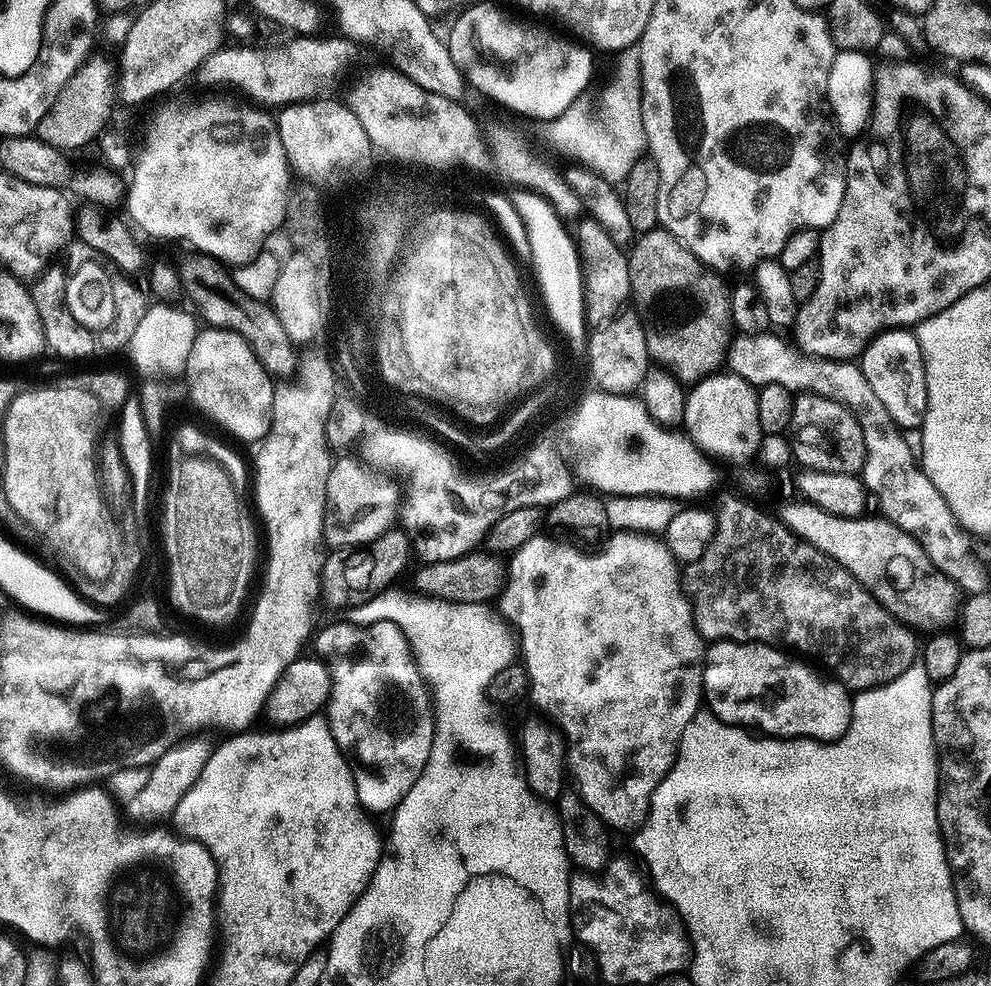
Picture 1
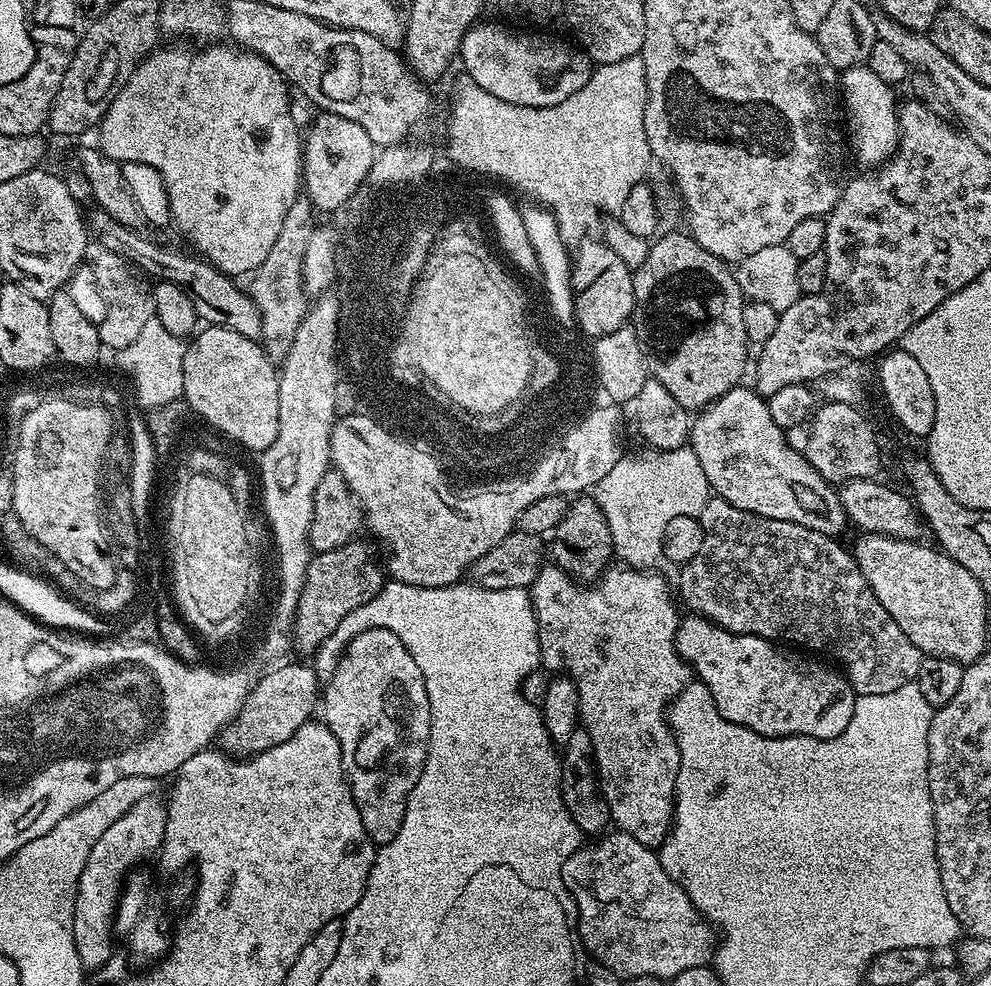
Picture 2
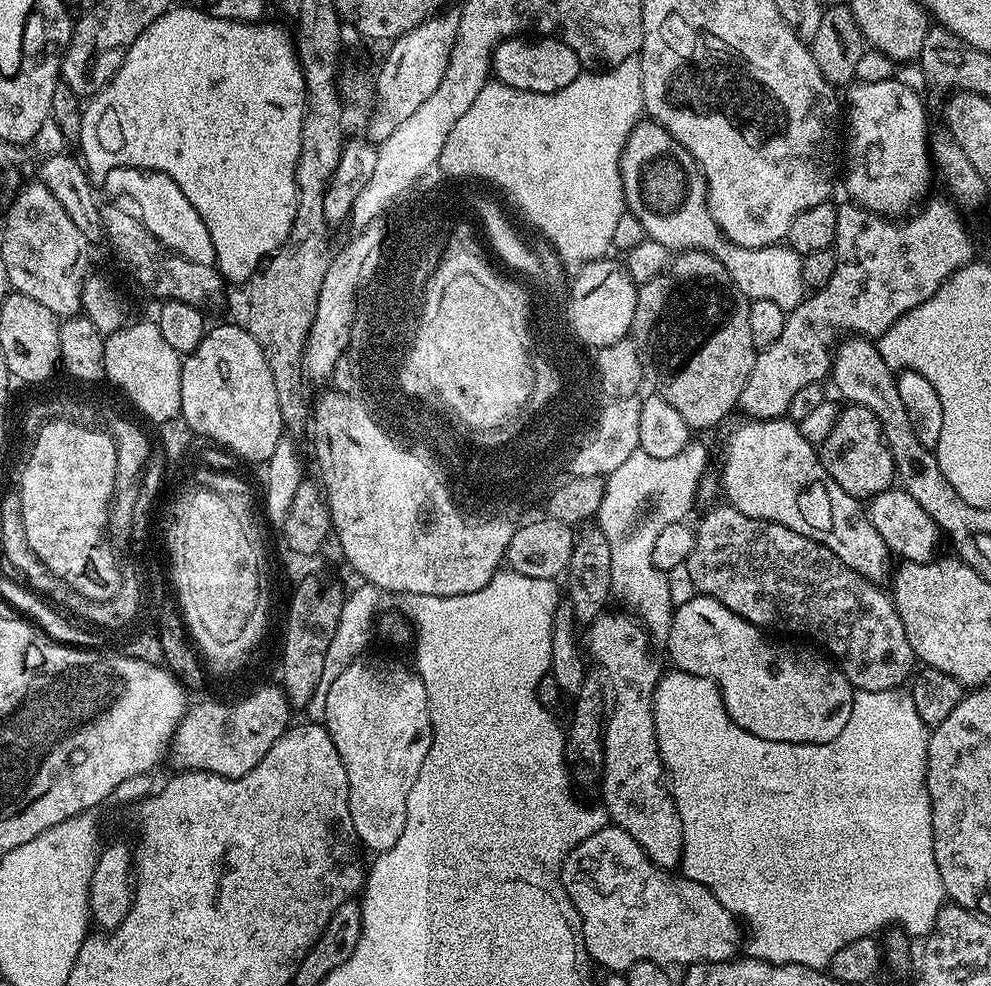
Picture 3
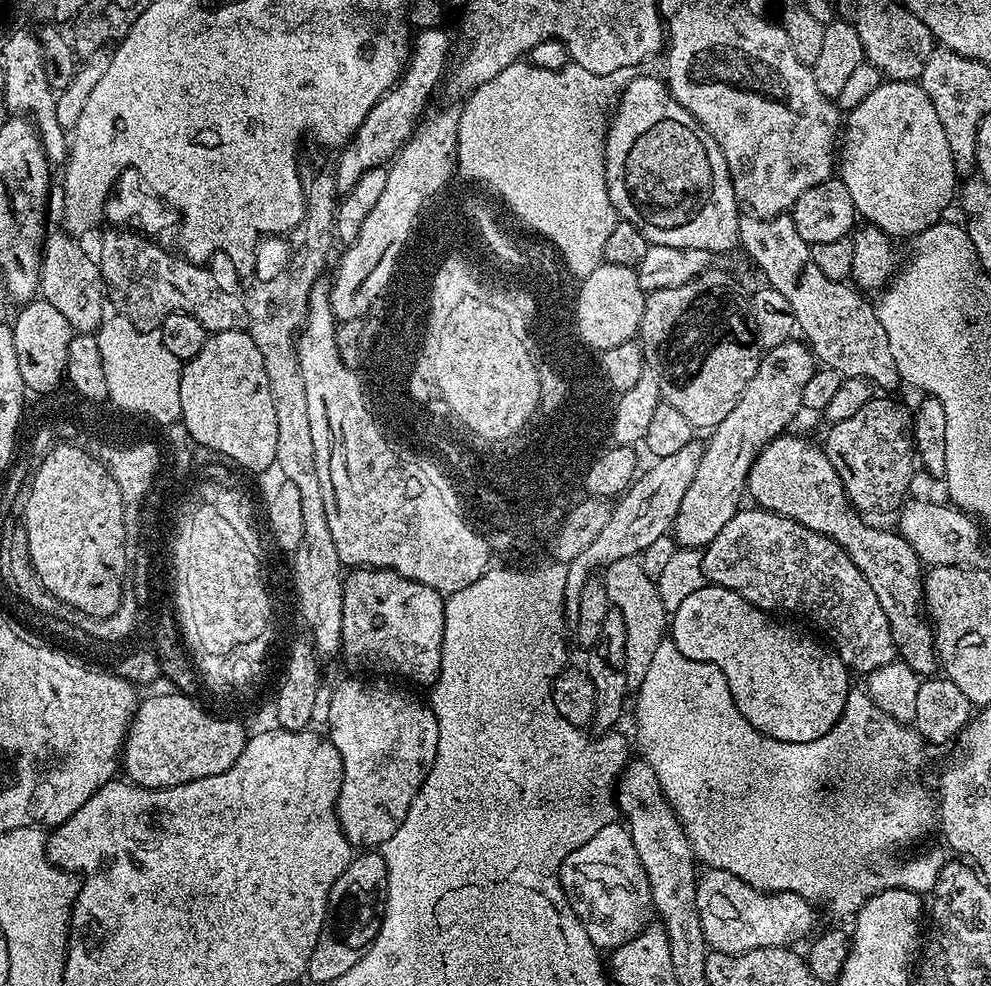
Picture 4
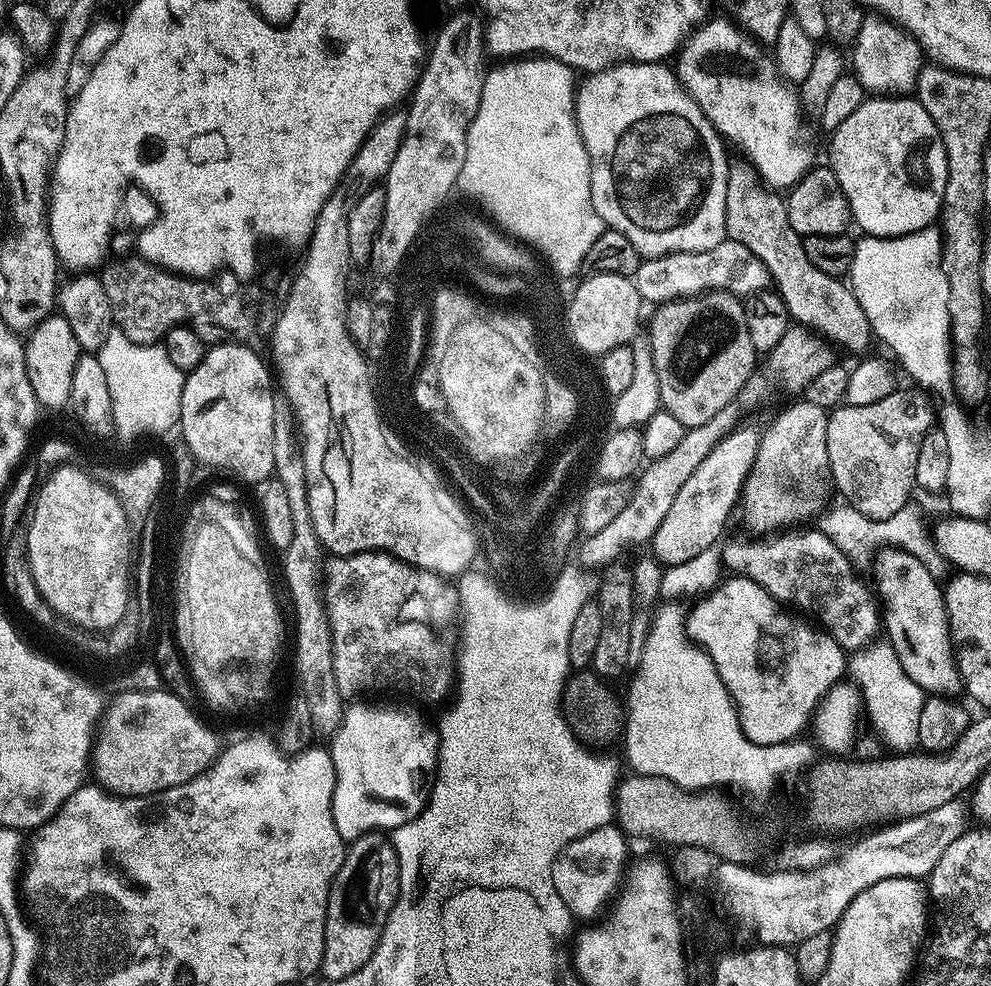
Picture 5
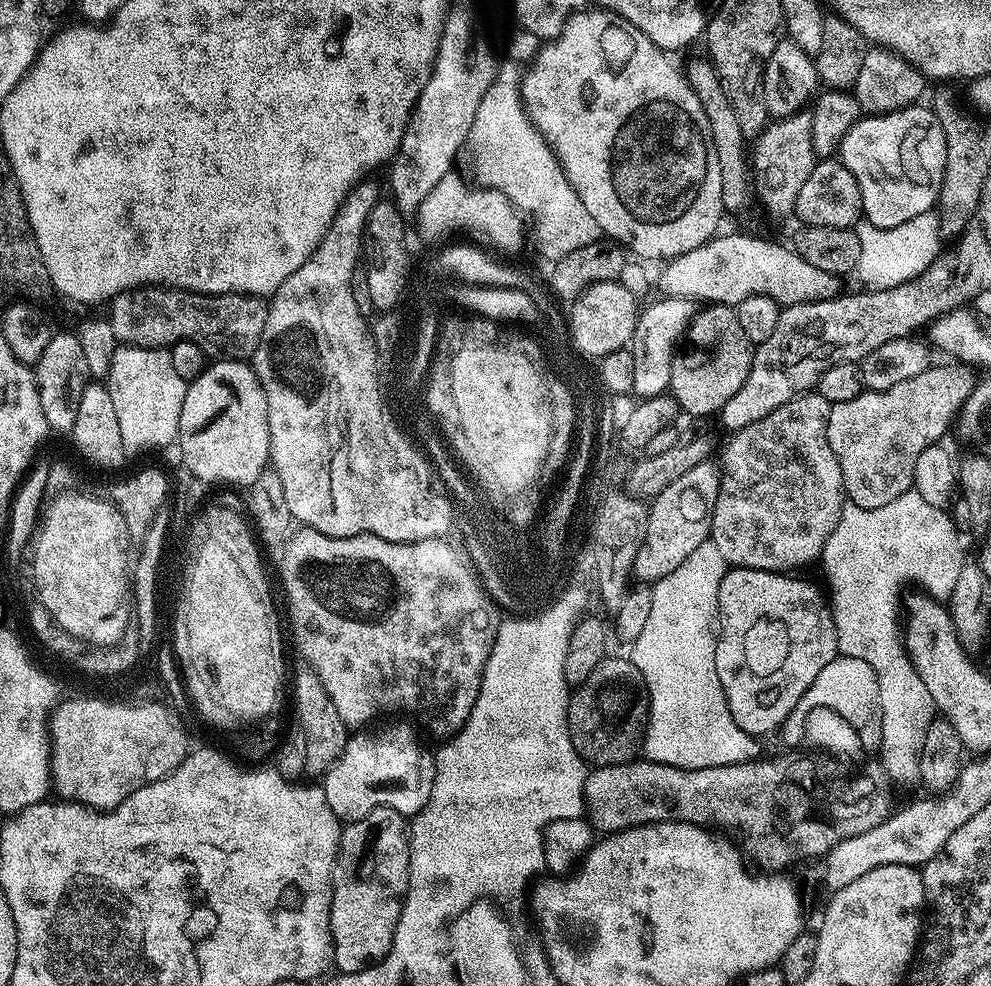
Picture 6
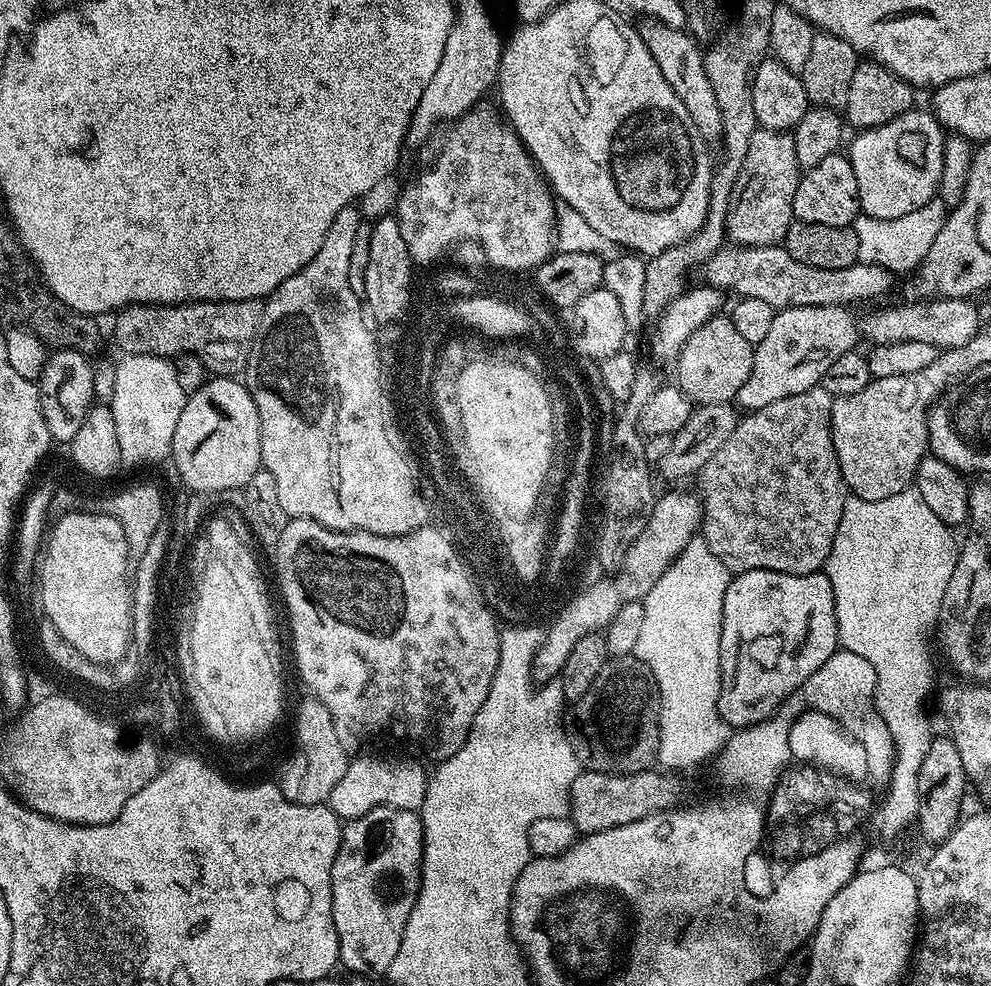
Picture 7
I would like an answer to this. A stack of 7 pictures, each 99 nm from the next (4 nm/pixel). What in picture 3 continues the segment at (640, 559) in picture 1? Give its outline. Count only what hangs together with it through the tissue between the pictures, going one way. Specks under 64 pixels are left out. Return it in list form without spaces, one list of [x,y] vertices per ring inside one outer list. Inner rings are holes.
[[[613,610],[604,611],[604,613],[601,614],[599,618],[592,621],[591,624],[587,625],[587,627],[585,627],[582,632],[583,651],[587,653],[589,657],[591,657],[590,655],[592,655],[593,658],[596,659],[597,662],[600,663],[602,667],[604,667],[605,673],[603,672],[603,675],[606,677],[606,680],[607,680],[606,675],[608,675],[608,680],[610,683],[612,683],[612,692],[610,688],[610,707],[607,709],[606,719],[604,722],[604,774],[602,777],[602,789],[604,788],[604,801],[602,801],[602,807],[604,811],[608,813],[609,821],[611,821],[611,823],[615,825],[615,827],[621,828],[622,830],[626,830],[626,834],[630,834],[630,838],[634,838],[634,842],[638,842],[638,846],[642,846],[642,850],[644,851],[644,853],[646,853],[646,855],[649,856],[649,858],[653,860],[653,862],[657,864],[658,867],[663,868],[665,870],[672,870],[672,869],[675,869],[677,865],[679,865],[680,855],[682,854],[682,850],[684,849],[684,827],[682,826],[682,822],[680,821],[680,815],[678,814],[678,810],[676,809],[676,799],[674,799],[672,796],[670,780],[669,780],[669,777],[666,775],[664,759],[660,757],[660,751],[658,750],[658,742],[656,741],[656,731],[654,730],[654,714],[652,713],[652,695],[654,694],[654,690],[656,689],[656,683],[660,681],[660,677],[662,675],[662,667],[660,668],[659,662],[656,661],[654,657],[652,657],[653,645],[650,643],[650,635],[647,629],[644,627],[644,625],[642,625],[640,620],[638,620],[635,615],[629,614],[627,611],[624,611],[624,610],[621,610],[622,612],[612,612],[612,611]]]

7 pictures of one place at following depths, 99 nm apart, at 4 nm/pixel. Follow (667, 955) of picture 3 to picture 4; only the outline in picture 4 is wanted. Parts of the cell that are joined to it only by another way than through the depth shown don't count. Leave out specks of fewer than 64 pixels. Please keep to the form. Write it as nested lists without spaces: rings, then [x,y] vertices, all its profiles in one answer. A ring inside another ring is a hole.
[[[623,823],[602,826],[590,842],[582,842],[578,850],[567,856],[558,875],[560,889],[582,922],[593,949],[611,950],[622,946],[644,931],[649,923],[652,891],[638,862],[638,850],[634,850],[632,835]],[[709,868],[699,877],[696,905],[700,911],[704,941],[709,949],[731,956],[759,948],[795,945],[795,940],[802,939],[816,924],[813,905],[805,897],[793,892],[765,894],[742,882],[742,878],[717,868]]]

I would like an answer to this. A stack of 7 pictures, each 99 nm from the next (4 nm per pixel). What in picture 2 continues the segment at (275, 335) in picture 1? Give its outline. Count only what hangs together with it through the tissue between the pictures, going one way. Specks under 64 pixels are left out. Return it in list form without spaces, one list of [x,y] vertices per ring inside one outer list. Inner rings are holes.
[[[95,206],[89,207],[86,212],[86,225],[89,237],[93,241],[106,246],[114,254],[124,256],[131,264],[135,264],[145,273],[157,272],[160,280],[168,280],[171,284],[182,286],[186,294],[190,294],[190,302],[194,302],[194,310],[205,325],[218,328],[229,328],[246,338],[259,341],[262,337],[262,318],[258,314],[258,306],[250,299],[247,291],[240,288],[233,277],[224,272],[219,272],[214,265],[191,251],[179,252],[176,248],[167,248],[148,236],[139,236],[141,233],[130,226],[122,226],[106,210]]]

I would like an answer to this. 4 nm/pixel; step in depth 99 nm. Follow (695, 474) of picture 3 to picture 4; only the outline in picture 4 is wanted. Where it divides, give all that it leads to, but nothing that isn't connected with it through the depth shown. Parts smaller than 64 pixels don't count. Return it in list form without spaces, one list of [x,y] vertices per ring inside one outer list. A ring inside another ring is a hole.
[[[626,558],[615,561],[603,571],[602,579],[606,586],[609,603],[623,616],[626,626],[626,650],[624,651],[624,673],[626,686],[630,692],[641,688],[651,659],[668,630],[668,613],[660,602],[655,581],[640,566],[639,559]]]

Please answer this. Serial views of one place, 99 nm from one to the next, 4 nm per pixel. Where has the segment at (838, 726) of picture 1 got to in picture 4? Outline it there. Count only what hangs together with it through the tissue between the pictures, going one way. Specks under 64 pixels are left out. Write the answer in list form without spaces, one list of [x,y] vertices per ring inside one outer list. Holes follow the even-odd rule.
[[[715,586],[703,587],[693,587],[689,590],[686,598],[682,600],[682,604],[678,606],[676,612],[671,613],[670,639],[674,642],[674,646],[678,646],[678,650],[686,658],[713,664],[714,666],[718,666],[718,670],[722,670],[722,674],[726,678],[726,686],[730,686],[730,694],[734,698],[734,706],[742,714],[742,718],[746,718],[746,722],[750,722],[750,726],[758,729],[763,736],[769,736],[782,742],[814,742],[814,738],[822,738],[825,736],[839,722],[840,715],[844,713],[844,704],[848,700],[848,693],[850,691],[850,683],[848,684],[848,676],[850,677],[849,668],[836,657],[835,651],[825,647],[819,639],[816,639],[817,641],[811,640],[810,637],[803,636],[802,633],[795,632],[794,629],[787,628],[784,624],[779,624],[776,621],[779,619],[773,618],[767,612],[763,612],[761,608],[755,608],[750,602],[746,602],[746,598],[738,595],[737,592]]]

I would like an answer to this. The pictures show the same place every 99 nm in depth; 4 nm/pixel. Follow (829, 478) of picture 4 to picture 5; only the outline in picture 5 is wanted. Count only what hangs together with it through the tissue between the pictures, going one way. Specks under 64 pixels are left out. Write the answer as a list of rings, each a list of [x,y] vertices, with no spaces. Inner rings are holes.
[[[885,548],[874,558],[872,571],[876,574],[876,588],[882,605],[882,628],[888,636],[902,670],[918,682],[926,694],[949,698],[962,688],[960,672],[956,669],[956,653],[948,629],[948,615],[944,605],[944,590],[938,577],[914,554],[901,548]]]

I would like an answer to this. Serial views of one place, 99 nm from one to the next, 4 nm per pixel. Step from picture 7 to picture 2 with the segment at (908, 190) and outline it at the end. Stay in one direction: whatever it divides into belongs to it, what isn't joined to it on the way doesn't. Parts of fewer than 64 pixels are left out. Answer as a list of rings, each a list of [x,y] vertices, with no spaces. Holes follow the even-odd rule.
[[[846,68],[842,72],[842,100],[848,107],[848,124],[852,127],[852,148],[856,156],[864,164],[879,166],[888,159],[896,150],[896,142],[900,139],[900,113],[898,111],[898,99],[894,93],[893,85],[882,82],[878,74],[874,74],[867,68]]]

